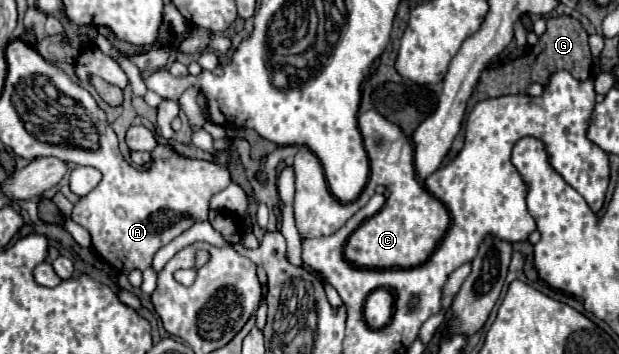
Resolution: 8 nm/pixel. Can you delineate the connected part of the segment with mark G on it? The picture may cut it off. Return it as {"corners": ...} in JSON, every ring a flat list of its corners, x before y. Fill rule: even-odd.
{"corners":[[552,17,548,19,548,29,540,37,538,45,532,47,532,53,514,59,498,69,486,69,480,75,480,81,468,99,468,109,472,109,478,101,484,97,500,97,500,95,510,95,510,93,526,93,528,85,532,83,548,83,548,77,552,71,566,69,568,73,576,75,578,79,588,79,590,77,590,51,588,51,588,33,584,31,582,23,572,17]]}

